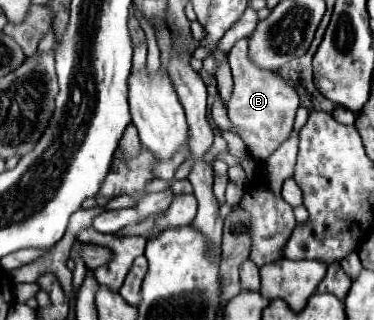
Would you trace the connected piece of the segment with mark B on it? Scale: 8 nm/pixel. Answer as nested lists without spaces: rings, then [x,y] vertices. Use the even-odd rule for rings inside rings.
[[[247,38],[239,40],[229,52],[229,64],[233,70],[233,92],[227,102],[229,120],[235,134],[247,144],[251,158],[257,164],[265,164],[267,158],[291,136],[295,124],[295,112],[299,108],[299,96],[295,88],[277,72],[257,70],[247,54]],[[235,50],[235,52],[233,52]]]

